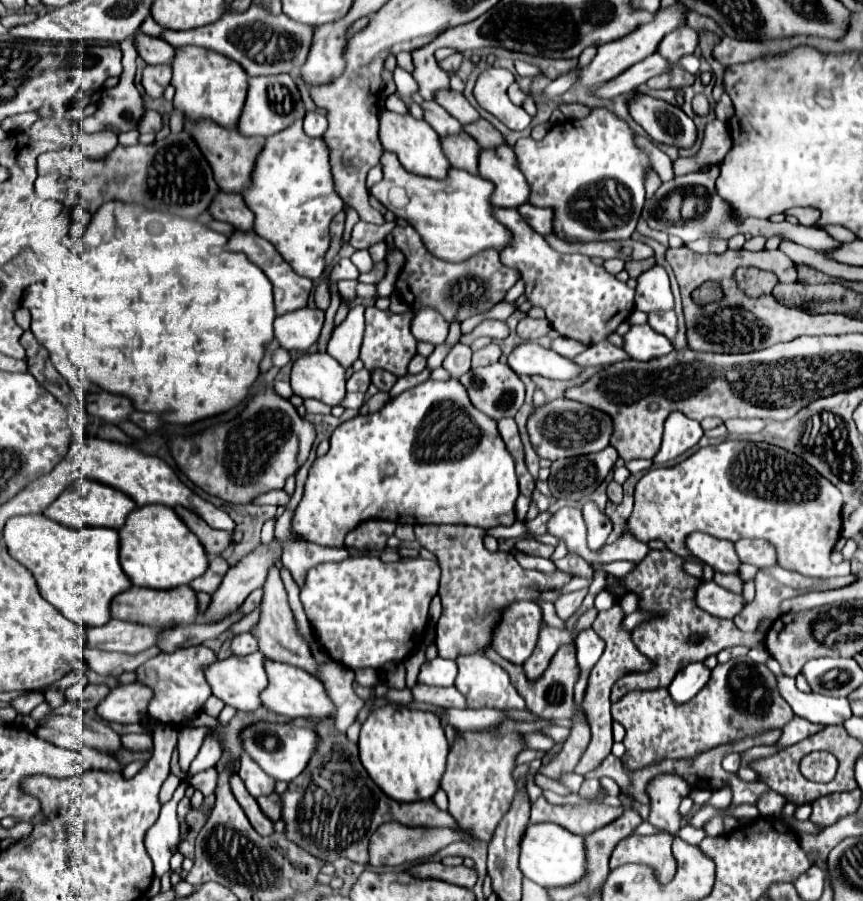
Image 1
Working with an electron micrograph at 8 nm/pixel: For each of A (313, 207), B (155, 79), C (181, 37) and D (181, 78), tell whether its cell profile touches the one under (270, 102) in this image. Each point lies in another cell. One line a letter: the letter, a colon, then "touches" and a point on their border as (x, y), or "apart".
A: touches (284, 129)
B: apart
C: touches (273, 74)
D: touches (244, 103)

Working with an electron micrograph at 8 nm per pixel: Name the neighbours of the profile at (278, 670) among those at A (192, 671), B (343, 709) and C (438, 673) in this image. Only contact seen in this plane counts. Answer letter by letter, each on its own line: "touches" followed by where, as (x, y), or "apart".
A: apart
B: touches (327, 693)
C: apart

